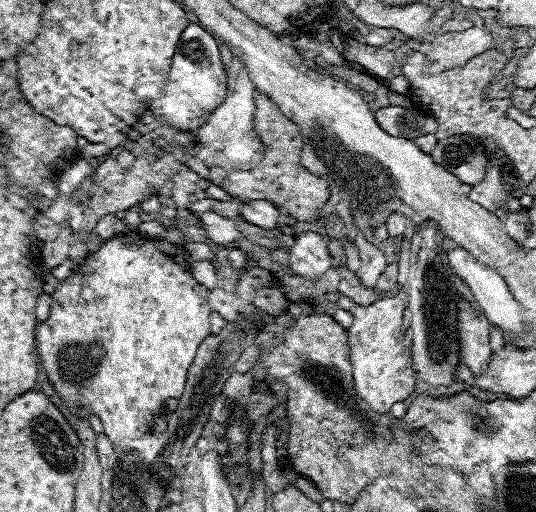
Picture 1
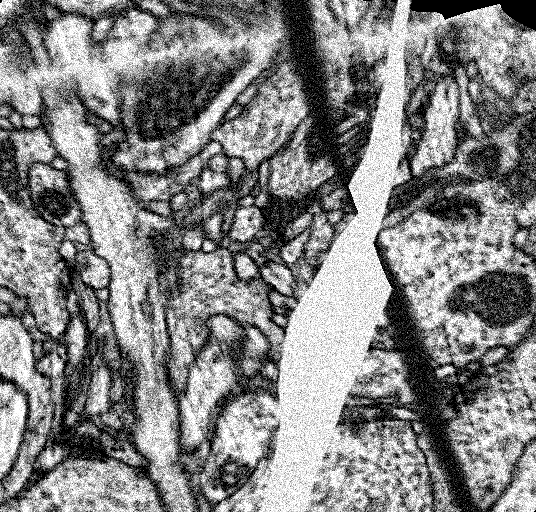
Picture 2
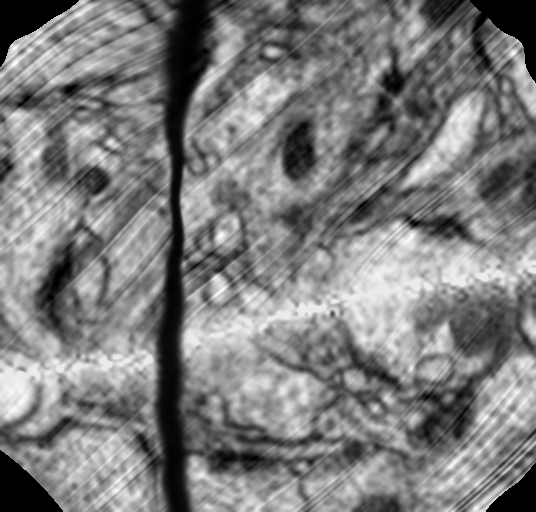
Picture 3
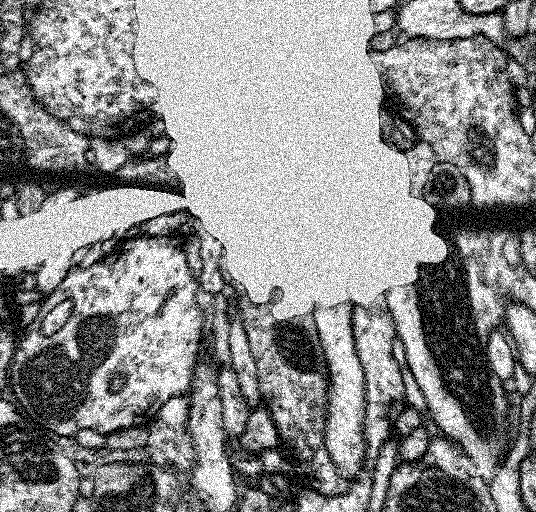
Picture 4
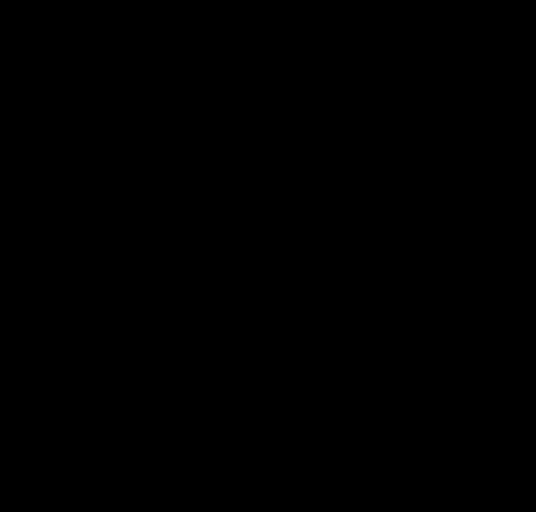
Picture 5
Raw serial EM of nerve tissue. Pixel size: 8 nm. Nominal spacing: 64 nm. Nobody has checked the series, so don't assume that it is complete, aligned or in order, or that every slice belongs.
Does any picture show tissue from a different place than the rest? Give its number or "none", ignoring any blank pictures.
none

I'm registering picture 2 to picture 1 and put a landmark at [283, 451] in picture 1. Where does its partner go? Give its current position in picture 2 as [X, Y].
[349, 110]

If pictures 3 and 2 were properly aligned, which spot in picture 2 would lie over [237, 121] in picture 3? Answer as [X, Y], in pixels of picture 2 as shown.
[266, 120]

